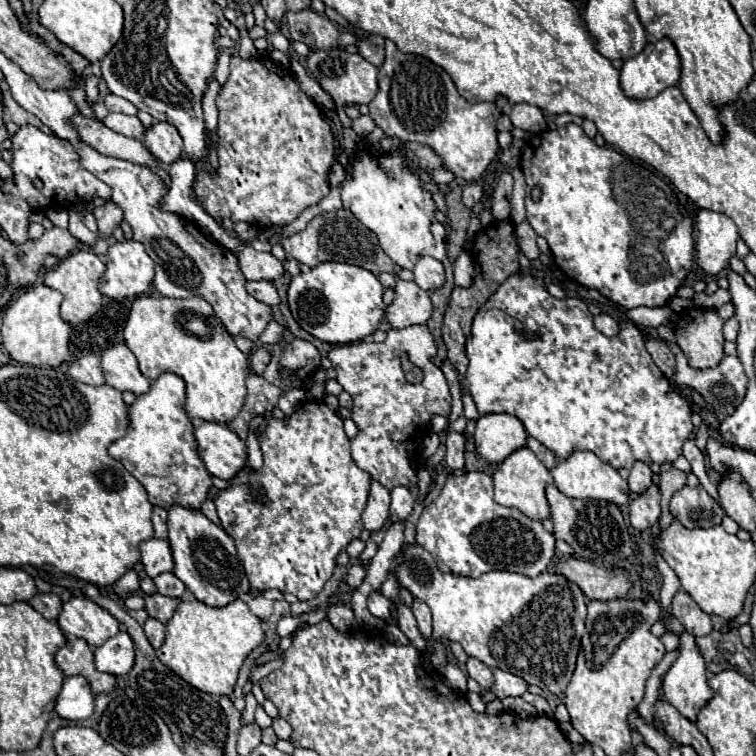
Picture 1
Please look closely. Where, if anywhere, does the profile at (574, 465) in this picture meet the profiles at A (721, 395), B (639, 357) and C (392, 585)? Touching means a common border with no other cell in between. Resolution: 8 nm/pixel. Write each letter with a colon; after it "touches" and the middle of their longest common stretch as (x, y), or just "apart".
A: apart
B: touches (593, 454)
C: apart

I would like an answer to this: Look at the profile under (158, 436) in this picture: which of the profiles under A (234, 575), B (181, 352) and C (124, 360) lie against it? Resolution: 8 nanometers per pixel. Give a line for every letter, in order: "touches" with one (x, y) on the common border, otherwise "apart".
A: touches (184, 506)
B: touches (184, 389)
C: touches (147, 391)

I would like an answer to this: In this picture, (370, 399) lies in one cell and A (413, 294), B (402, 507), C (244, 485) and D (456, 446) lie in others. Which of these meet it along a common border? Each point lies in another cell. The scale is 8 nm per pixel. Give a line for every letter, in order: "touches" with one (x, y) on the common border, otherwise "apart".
A: touches (407, 326)
B: touches (403, 486)
C: touches (355, 461)
D: apart

